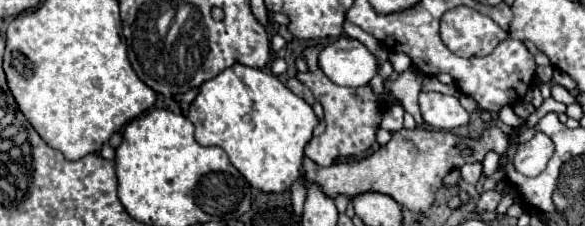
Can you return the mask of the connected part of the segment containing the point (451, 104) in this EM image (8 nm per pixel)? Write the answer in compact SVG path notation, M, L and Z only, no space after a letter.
M421 93L419 95L421 117L427 125L437 125L437 129L457 129L469 121L469 113L461 107L457 97L443 93Z

